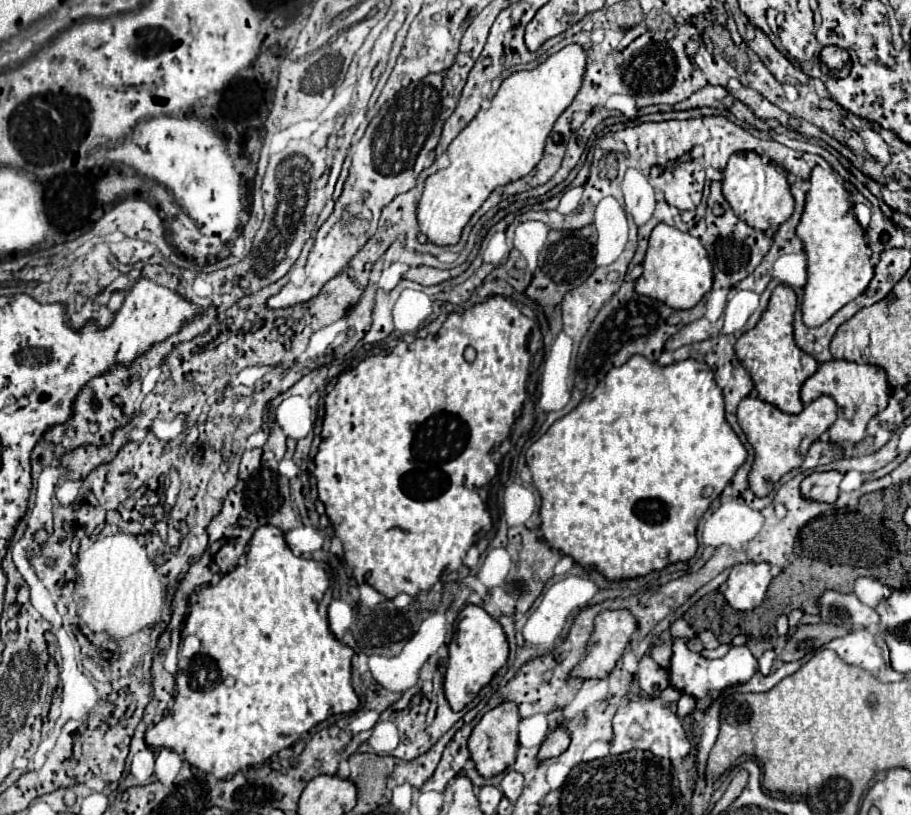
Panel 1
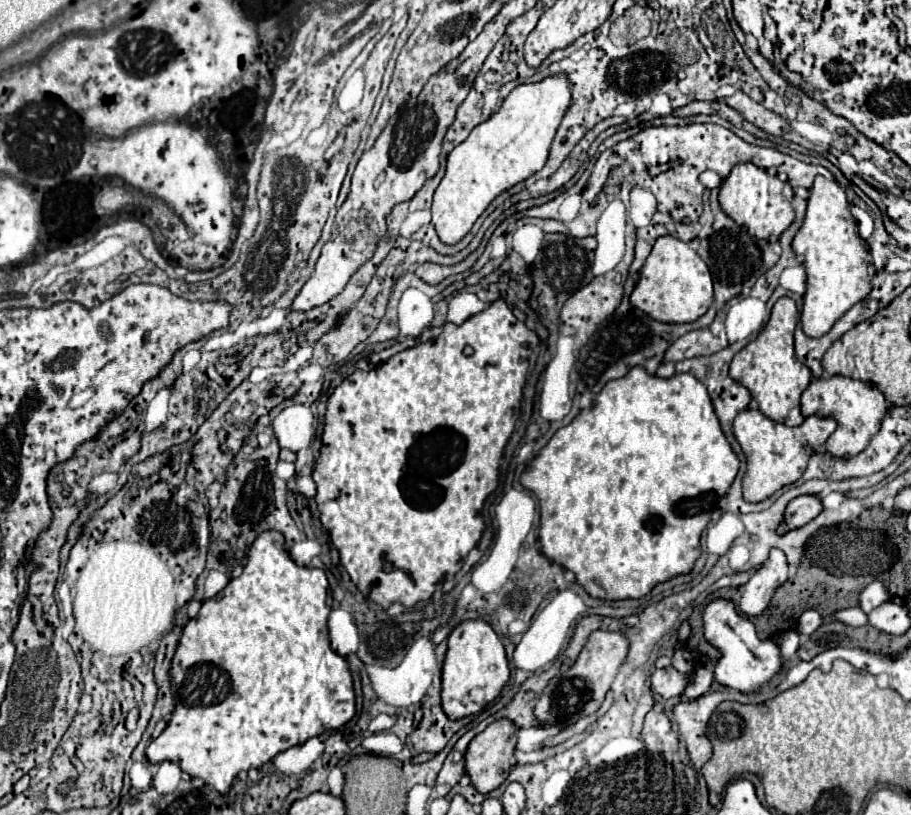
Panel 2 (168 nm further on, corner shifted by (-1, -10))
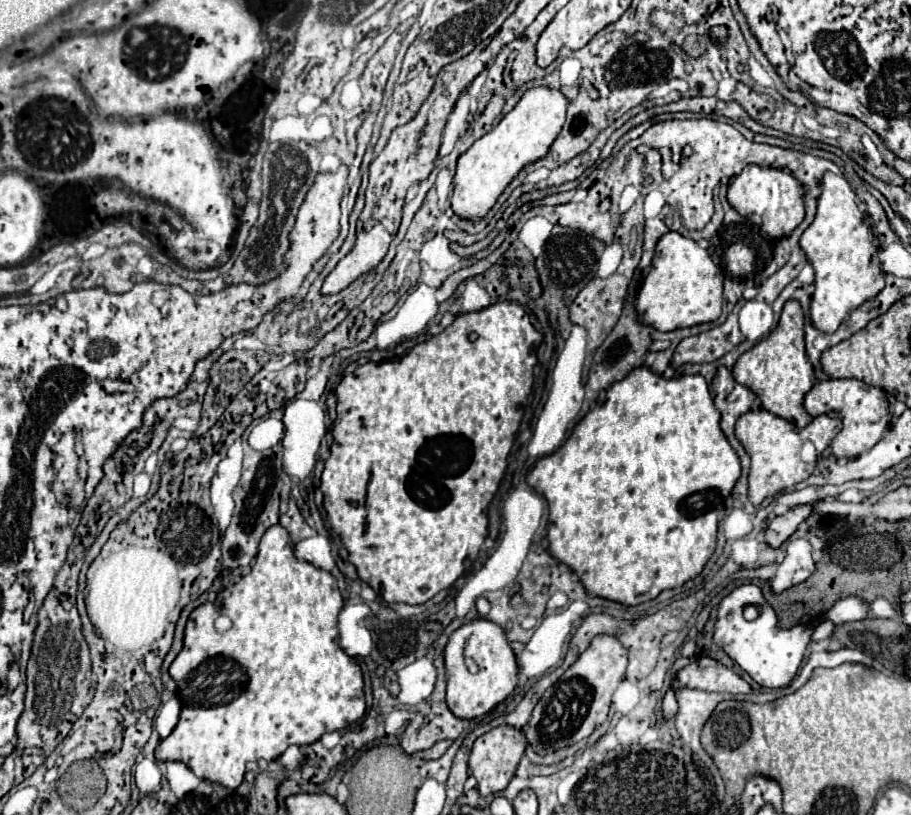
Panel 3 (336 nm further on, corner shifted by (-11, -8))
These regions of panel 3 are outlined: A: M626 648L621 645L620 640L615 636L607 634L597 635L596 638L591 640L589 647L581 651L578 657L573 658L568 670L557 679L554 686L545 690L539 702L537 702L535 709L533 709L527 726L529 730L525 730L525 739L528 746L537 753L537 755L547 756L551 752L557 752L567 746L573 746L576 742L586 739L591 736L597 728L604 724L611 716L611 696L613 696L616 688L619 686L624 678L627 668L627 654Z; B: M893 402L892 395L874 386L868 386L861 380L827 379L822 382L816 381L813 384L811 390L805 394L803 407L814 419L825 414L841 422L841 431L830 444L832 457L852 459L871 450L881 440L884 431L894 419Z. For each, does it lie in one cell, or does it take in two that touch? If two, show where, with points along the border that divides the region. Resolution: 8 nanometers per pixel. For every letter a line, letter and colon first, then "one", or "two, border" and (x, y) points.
A: one
B: one

